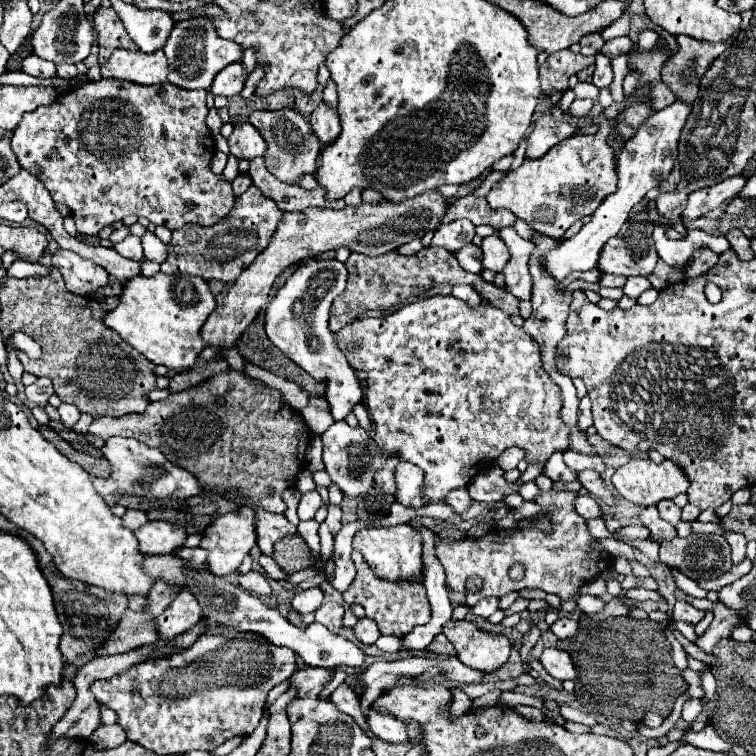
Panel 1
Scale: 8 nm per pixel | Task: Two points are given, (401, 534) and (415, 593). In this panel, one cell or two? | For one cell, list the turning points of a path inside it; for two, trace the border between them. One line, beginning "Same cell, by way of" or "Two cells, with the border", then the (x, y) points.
Two cells, with the border (354, 549), (359, 550), (367, 564), (373, 569), (373, 572), (384, 579), (411, 581), (423, 578)

